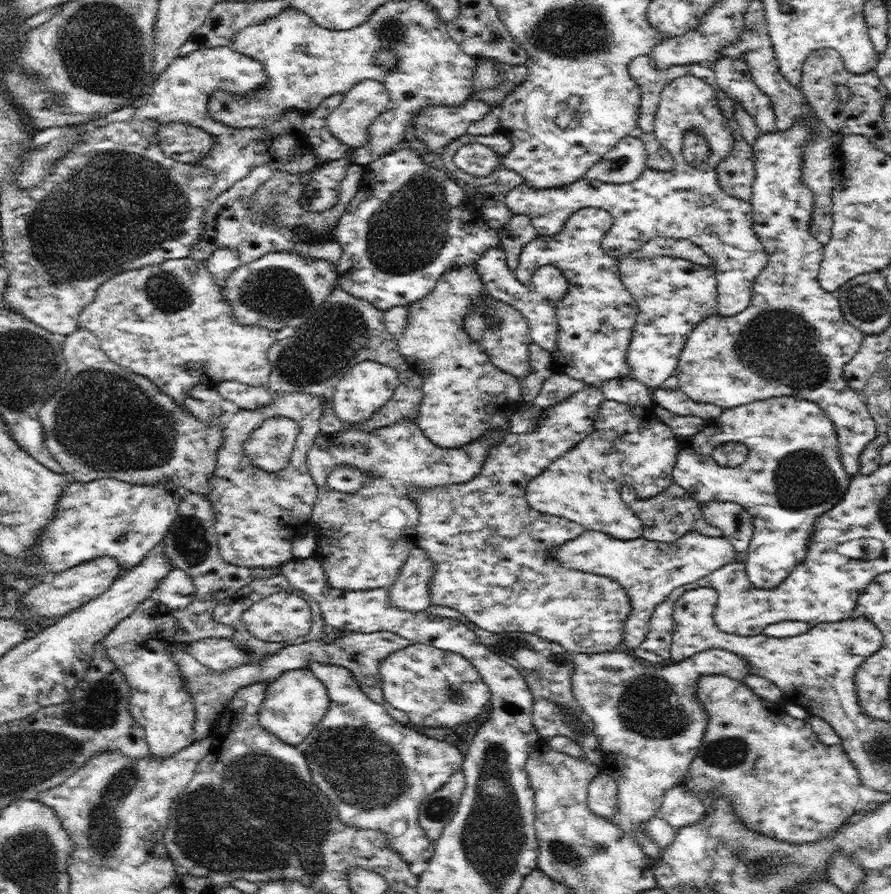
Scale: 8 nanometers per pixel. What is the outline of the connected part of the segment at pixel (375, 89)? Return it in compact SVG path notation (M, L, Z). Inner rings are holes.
M361 80L351 90L347 90L343 94L341 104L333 112L329 112L329 116L325 120L325 128L331 136L335 136L341 144L349 146L351 150L365 148L369 144L367 128L373 124L373 120L377 120L377 116L383 116L385 110L389 110L389 106L391 106L391 98L389 98L389 92L385 90L385 86L381 82Z

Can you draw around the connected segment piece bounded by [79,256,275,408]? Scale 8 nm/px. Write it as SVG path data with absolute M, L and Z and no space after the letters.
M191 256L189 258L181 258L181 260L165 260L163 264L151 264L151 266L145 266L145 268L135 268L135 270L129 270L129 272L123 272L121 276L115 276L113 280L105 282L99 290L97 290L97 300L85 308L85 312L81 314L81 328L89 328L91 332L97 334L97 338L101 340L101 346L105 348L105 352L121 366L125 368L131 368L133 372L141 374L141 376L147 376L153 384L157 384L157 388L161 388L161 392L169 394L169 398L173 398L181 408L185 404L185 400L189 398L189 390L195 388L197 384L205 384L209 388L215 388L219 382L223 380L235 380L235 382L241 382L241 384L247 384L247 386L253 386L253 388L259 388L263 384L267 384L269 380L269 374L271 374L271 364L269 364L269 348L271 344L275 342L275 330L269 330L269 328L259 328L259 326L249 326L249 324L237 324L231 316L231 304L227 304L227 300L221 296L221 286L217 286L213 282L213 276L209 274L207 266L203 262L195 262Z

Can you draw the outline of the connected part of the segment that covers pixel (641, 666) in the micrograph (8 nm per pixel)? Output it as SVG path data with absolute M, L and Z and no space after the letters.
M721 648L699 652L687 660L667 662L667 664L651 664L633 658L625 652L597 652L597 654L575 654L573 656L575 672L571 676L571 690L577 704L583 712L593 720L593 736L597 736L599 752L601 752L601 766L599 772L609 774L617 784L617 812L611 822L631 836L645 856L655 862L661 858L661 846L655 844L643 830L643 822L655 818L655 812L663 804L663 796L671 786L677 786L689 774L691 762L697 756L697 750L705 738L709 716L701 710L701 702L697 700L697 680L701 676L729 676L739 680L749 674L747 662L739 656L725 652Z

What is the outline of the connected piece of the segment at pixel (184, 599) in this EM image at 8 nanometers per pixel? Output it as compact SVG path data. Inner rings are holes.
M173 566L173 570L153 590L151 598L155 598L167 610L185 610L193 602L193 594L195 586L191 584L191 576Z

